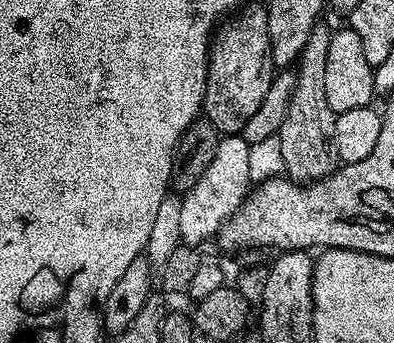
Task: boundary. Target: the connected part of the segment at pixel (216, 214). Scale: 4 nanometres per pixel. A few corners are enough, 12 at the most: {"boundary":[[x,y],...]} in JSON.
{"boundary":[[222,135],[182,195],[183,244],[213,240],[252,190],[250,145]]}

